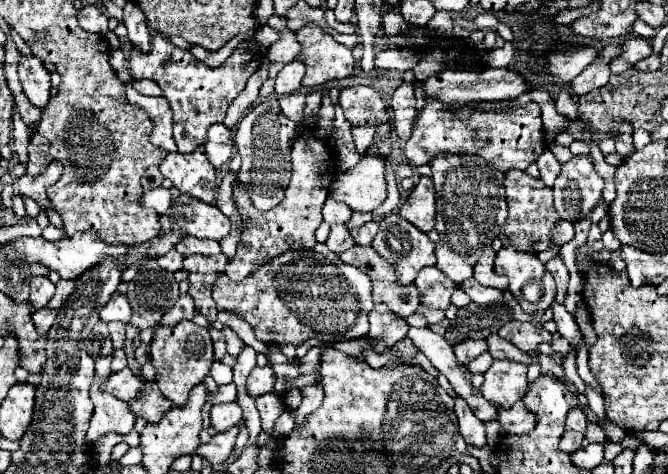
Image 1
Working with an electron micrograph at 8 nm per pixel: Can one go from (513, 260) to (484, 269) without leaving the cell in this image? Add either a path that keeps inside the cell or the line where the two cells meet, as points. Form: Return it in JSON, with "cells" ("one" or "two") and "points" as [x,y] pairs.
{"cells":"two","points":[[497,252],[494,261],[494,271],[498,275],[505,275],[505,278],[508,278],[509,285],[507,290]]}

